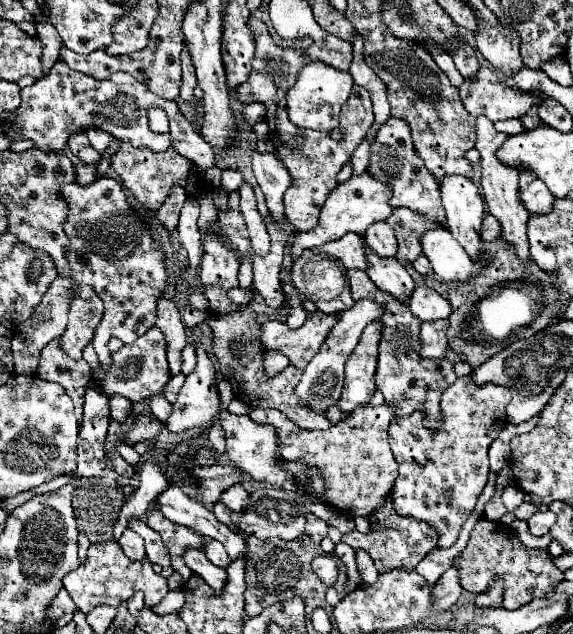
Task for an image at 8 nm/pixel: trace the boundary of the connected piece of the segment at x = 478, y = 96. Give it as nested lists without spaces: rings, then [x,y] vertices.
[[[479,67],[475,77],[463,81],[459,95],[471,115],[487,115],[491,121],[523,117],[533,105],[541,103],[541,97],[535,99],[531,93],[511,89],[509,81],[483,67]]]

